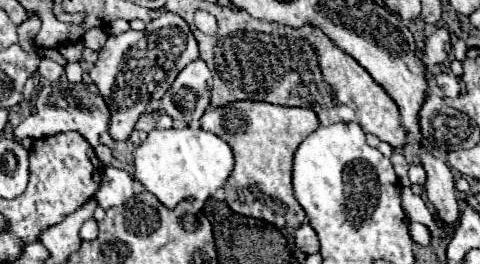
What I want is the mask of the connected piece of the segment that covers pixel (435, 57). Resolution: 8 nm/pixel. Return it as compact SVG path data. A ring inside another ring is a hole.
M438 28L430 38L426 38L426 48L422 54L424 64L440 64L450 52L450 32L448 28Z

